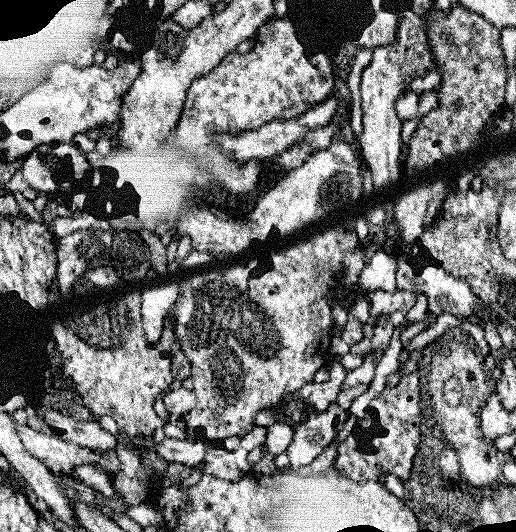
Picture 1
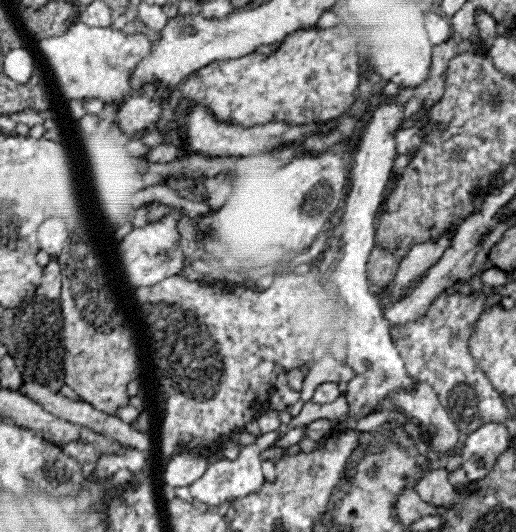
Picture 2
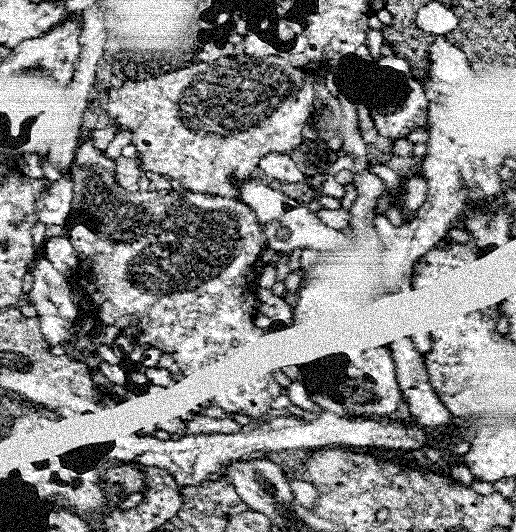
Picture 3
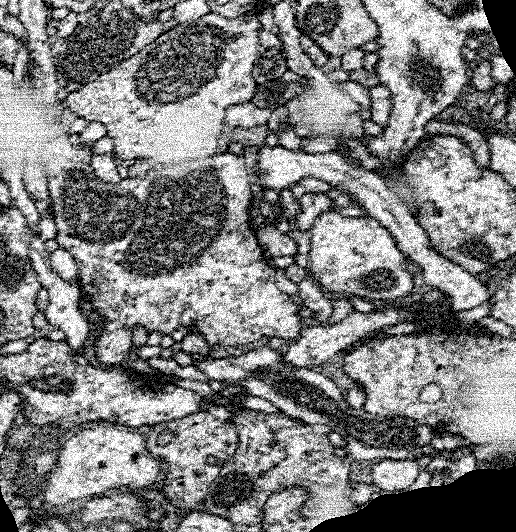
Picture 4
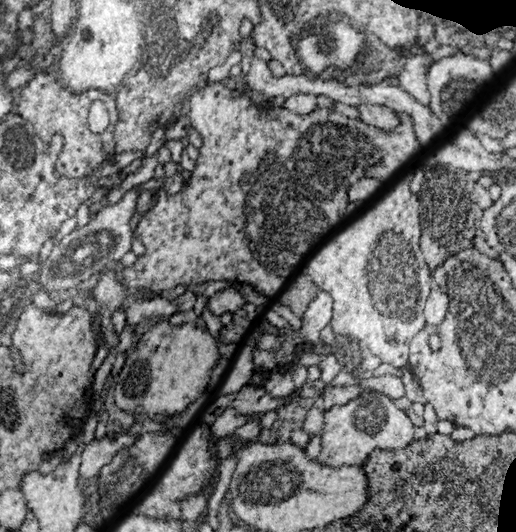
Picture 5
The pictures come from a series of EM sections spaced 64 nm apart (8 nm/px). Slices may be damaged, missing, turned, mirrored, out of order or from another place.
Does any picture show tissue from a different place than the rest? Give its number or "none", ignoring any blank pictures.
none

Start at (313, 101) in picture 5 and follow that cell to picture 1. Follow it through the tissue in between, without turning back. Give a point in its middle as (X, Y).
(278, 438)

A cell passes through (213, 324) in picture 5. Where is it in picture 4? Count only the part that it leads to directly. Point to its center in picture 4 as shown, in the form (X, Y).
(311, 206)

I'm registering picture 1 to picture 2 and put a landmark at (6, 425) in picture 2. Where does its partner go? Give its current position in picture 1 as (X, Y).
(52, 466)

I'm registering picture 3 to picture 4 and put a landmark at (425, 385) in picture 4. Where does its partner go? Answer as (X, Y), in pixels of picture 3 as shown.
(375, 506)

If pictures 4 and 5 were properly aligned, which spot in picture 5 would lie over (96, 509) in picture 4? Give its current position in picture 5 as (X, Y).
(64, 17)

